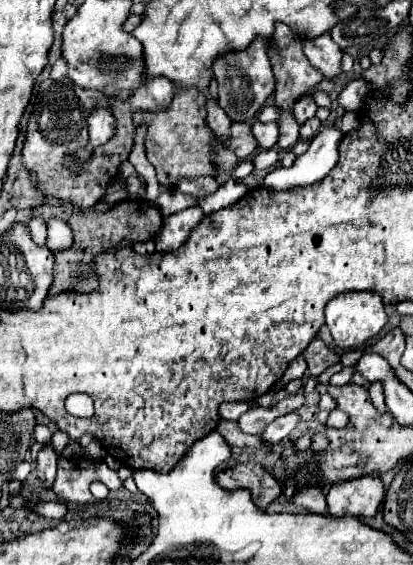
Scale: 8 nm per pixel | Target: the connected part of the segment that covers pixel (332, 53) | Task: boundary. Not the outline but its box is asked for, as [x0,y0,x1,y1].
[303,33,343,79]

